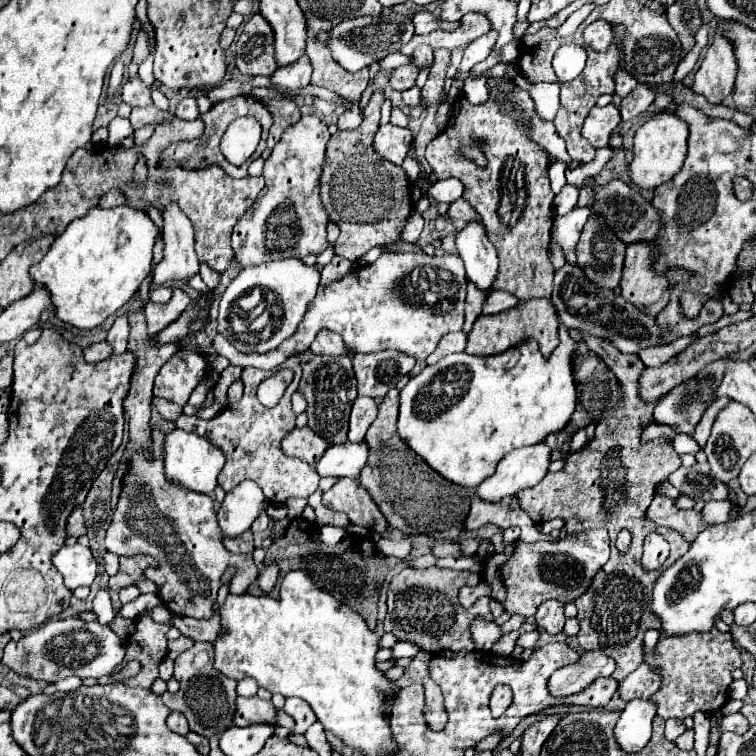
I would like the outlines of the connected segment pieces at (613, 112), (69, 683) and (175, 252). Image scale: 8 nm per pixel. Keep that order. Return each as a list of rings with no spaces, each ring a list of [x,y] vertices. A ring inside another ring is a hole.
[[[609,103],[605,107],[593,107],[585,119],[585,125],[583,125],[583,135],[585,139],[589,139],[589,143],[595,147],[595,149],[601,149],[601,147],[609,147],[609,137],[611,137],[611,131],[621,123],[621,117],[619,117],[619,109]]]
[[[73,675],[69,676],[65,679],[62,679],[61,681],[58,681],[57,683],[50,684],[48,687],[46,687],[43,690],[43,694],[51,694],[55,691],[63,691],[65,693],[68,693],[70,691],[77,690],[82,685],[82,679]]]
[[[175,201],[163,207],[163,261],[153,271],[153,283],[161,285],[163,275],[171,275],[173,281],[185,281],[199,271],[199,259],[195,255],[193,225]]]

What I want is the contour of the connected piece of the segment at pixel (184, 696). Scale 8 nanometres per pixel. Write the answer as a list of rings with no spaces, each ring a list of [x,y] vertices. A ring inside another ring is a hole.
[[[195,643],[189,651],[181,653],[177,659],[175,659],[175,679],[179,681],[179,691],[177,693],[169,693],[165,691],[163,693],[163,701],[169,709],[173,711],[181,711],[187,721],[189,721],[189,729],[203,735],[203,737],[219,737],[225,729],[229,729],[233,725],[233,715],[235,715],[235,699],[237,699],[237,693],[235,693],[235,681],[221,675],[215,667],[213,667],[213,645],[211,643]],[[201,651],[207,651],[209,655],[209,661],[205,665],[197,665],[195,663],[195,657],[201,653]]]

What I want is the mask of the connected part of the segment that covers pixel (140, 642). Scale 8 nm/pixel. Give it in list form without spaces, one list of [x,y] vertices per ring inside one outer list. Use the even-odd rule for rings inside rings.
[[[151,617],[137,619],[137,631],[127,641],[125,663],[129,659],[137,659],[143,667],[141,667],[141,673],[137,677],[123,681],[125,685],[151,687],[153,679],[157,679],[157,675],[159,675],[157,665],[165,657],[167,631],[169,631],[169,625],[155,623]]]

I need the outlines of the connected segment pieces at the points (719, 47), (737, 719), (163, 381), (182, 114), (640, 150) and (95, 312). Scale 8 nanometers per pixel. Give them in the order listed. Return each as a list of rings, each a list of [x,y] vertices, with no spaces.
[[[719,19],[713,35],[713,43],[695,73],[693,91],[707,97],[709,103],[721,103],[731,91],[737,73],[737,57],[733,43],[723,35],[723,31],[737,21]]]
[[[735,713],[735,715],[725,715],[719,723],[719,729],[721,733],[725,731],[735,731],[735,733],[745,733],[747,731],[747,723],[745,723],[745,717]]]
[[[177,351],[157,373],[153,395],[165,397],[177,405],[189,401],[191,391],[201,383],[209,371],[209,361],[197,351]]]
[[[185,97],[185,99],[179,103],[179,107],[177,107],[175,115],[177,115],[179,119],[187,119],[187,121],[191,121],[191,119],[199,117],[197,99],[195,99],[195,97]]]
[[[659,111],[655,113],[645,125],[635,131],[635,145],[633,153],[635,159],[629,165],[629,177],[639,189],[655,189],[657,185],[669,181],[679,169],[685,159],[687,151],[687,135],[689,125],[673,111]]]
[[[95,205],[87,211],[85,217],[79,217],[67,225],[63,235],[55,237],[45,257],[31,267],[31,275],[35,283],[45,285],[51,291],[53,305],[57,309],[57,317],[69,325],[79,329],[93,329],[101,325],[109,315],[113,315],[119,307],[123,307],[131,295],[139,289],[143,279],[151,273],[153,265],[153,247],[161,239],[161,229],[149,219],[145,211],[135,207],[119,205],[105,209]]]

